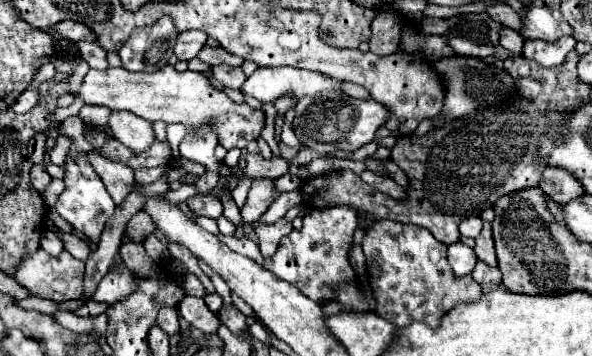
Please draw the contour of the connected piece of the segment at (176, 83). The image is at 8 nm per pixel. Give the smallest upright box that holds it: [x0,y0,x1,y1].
[73,65,265,149]

